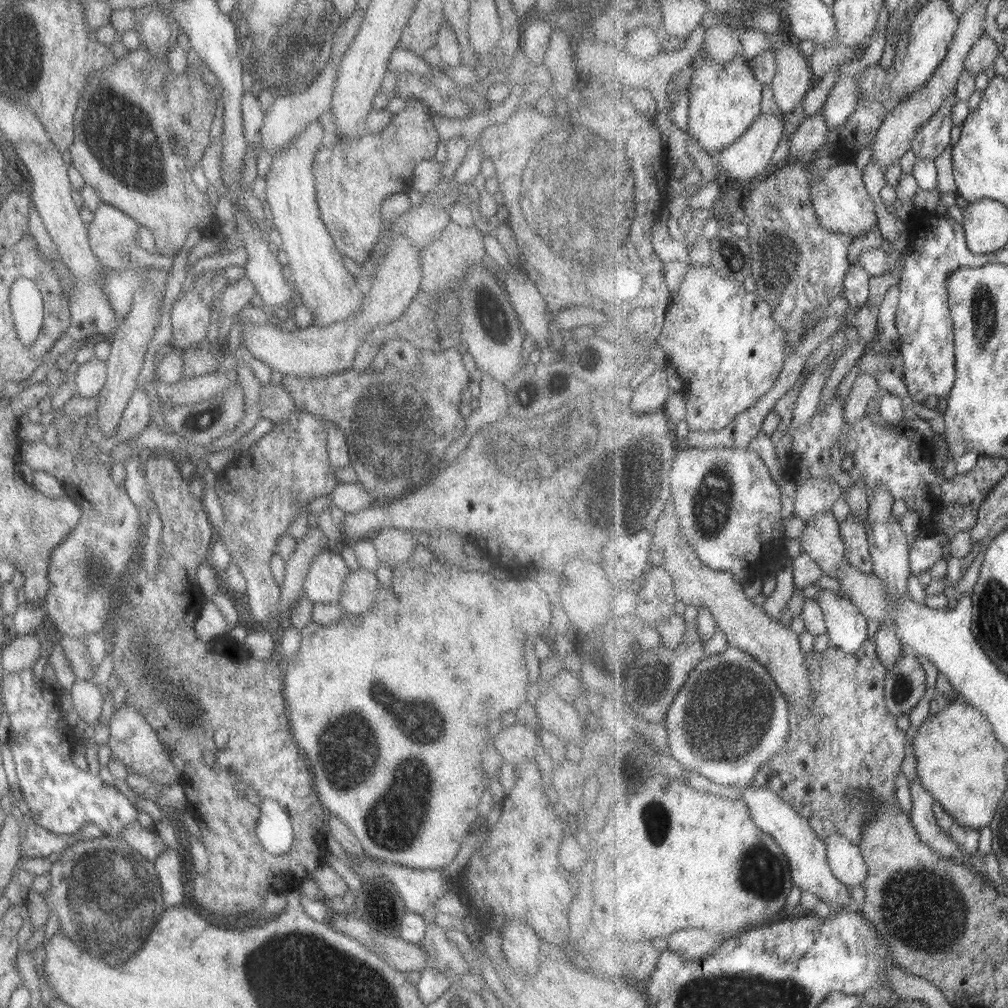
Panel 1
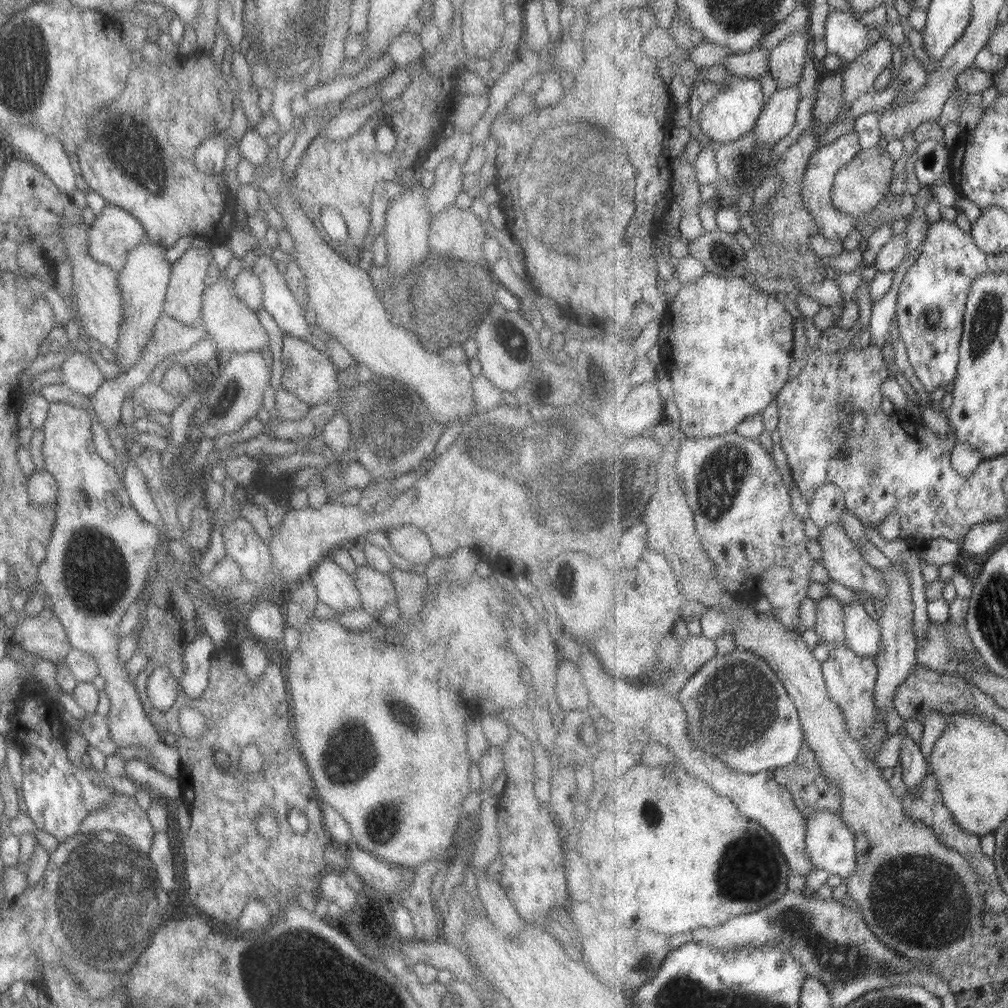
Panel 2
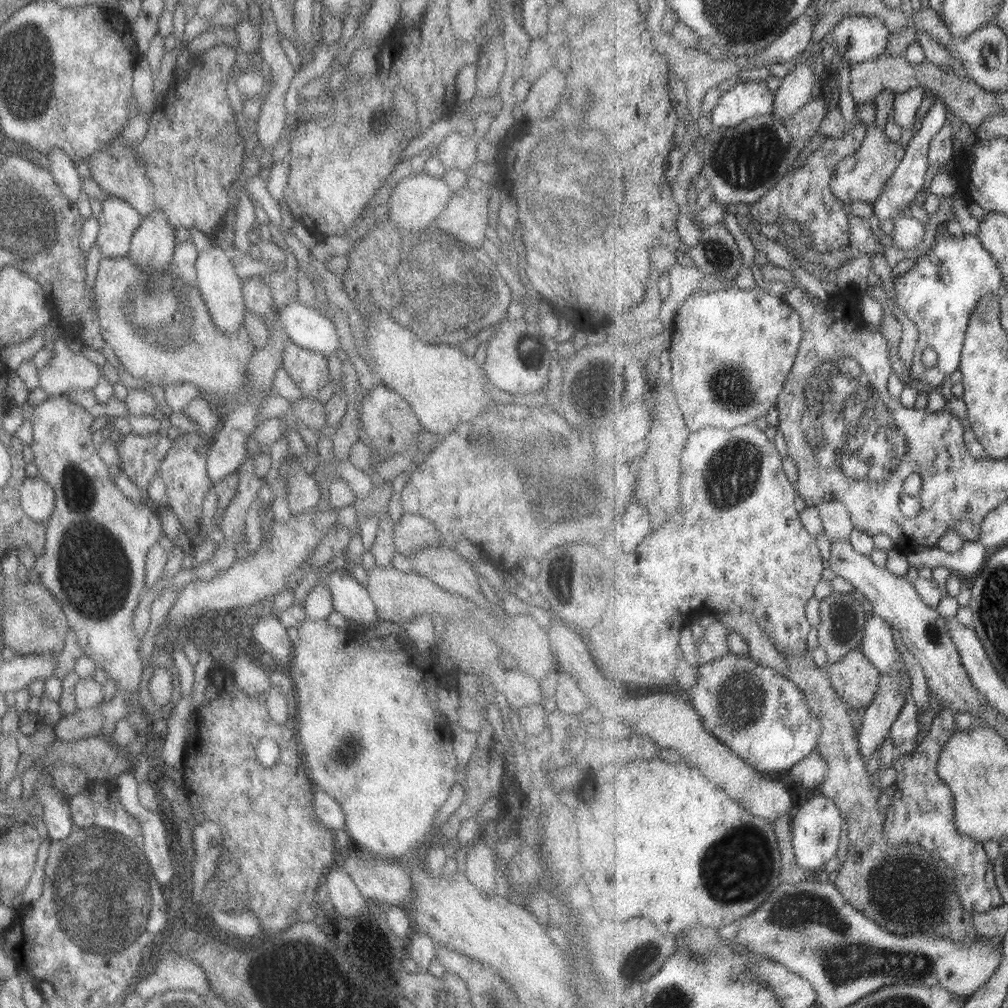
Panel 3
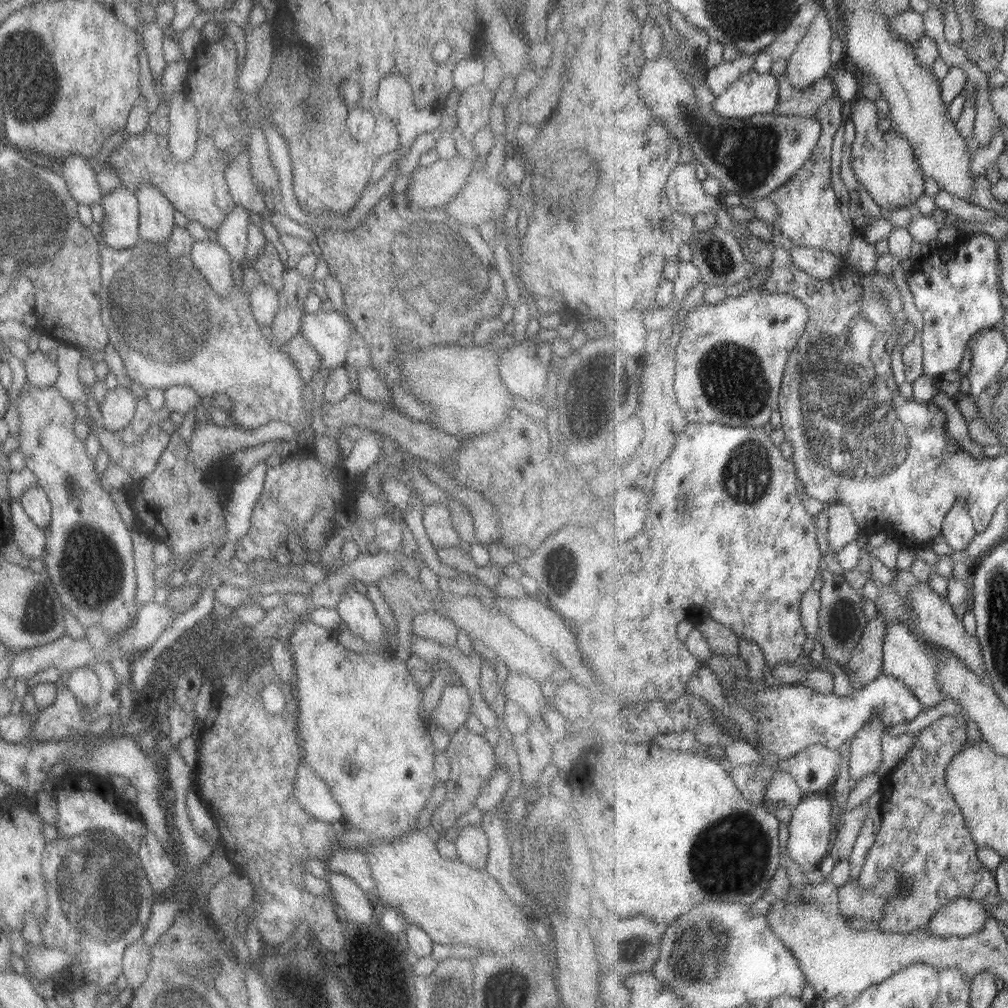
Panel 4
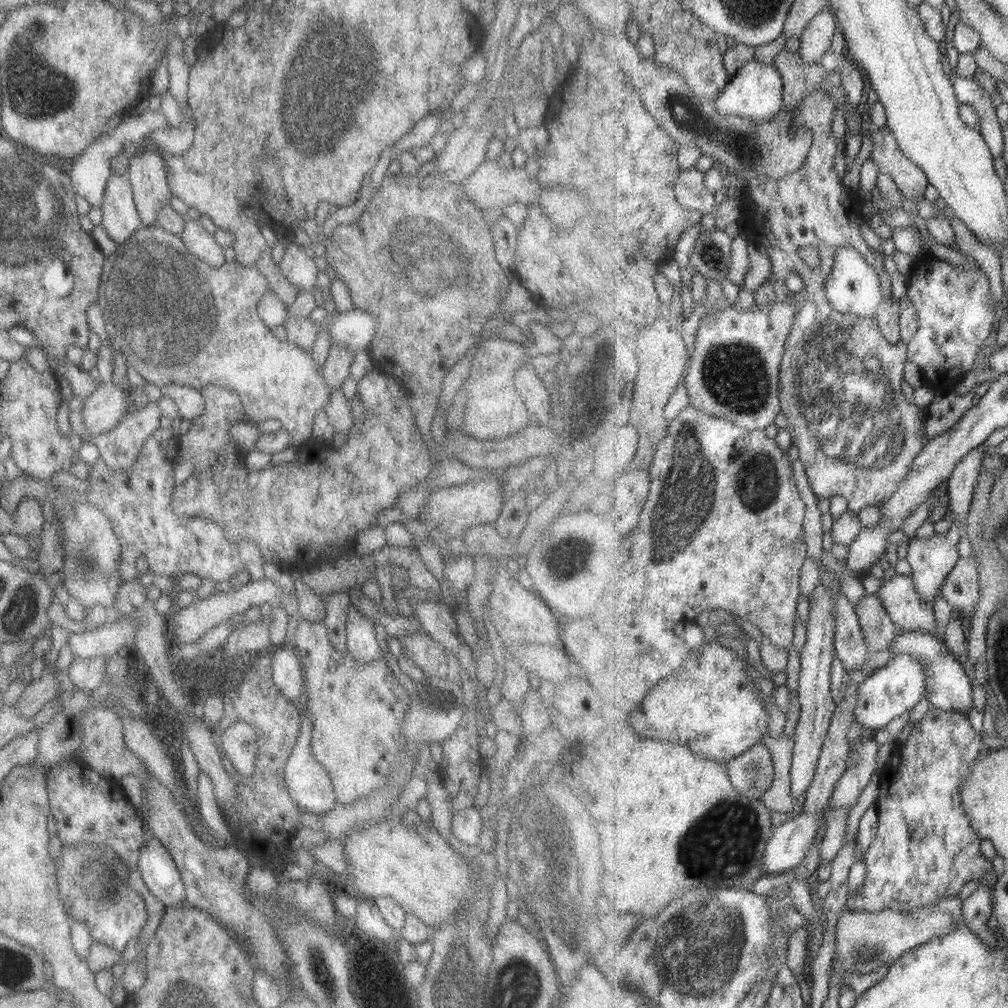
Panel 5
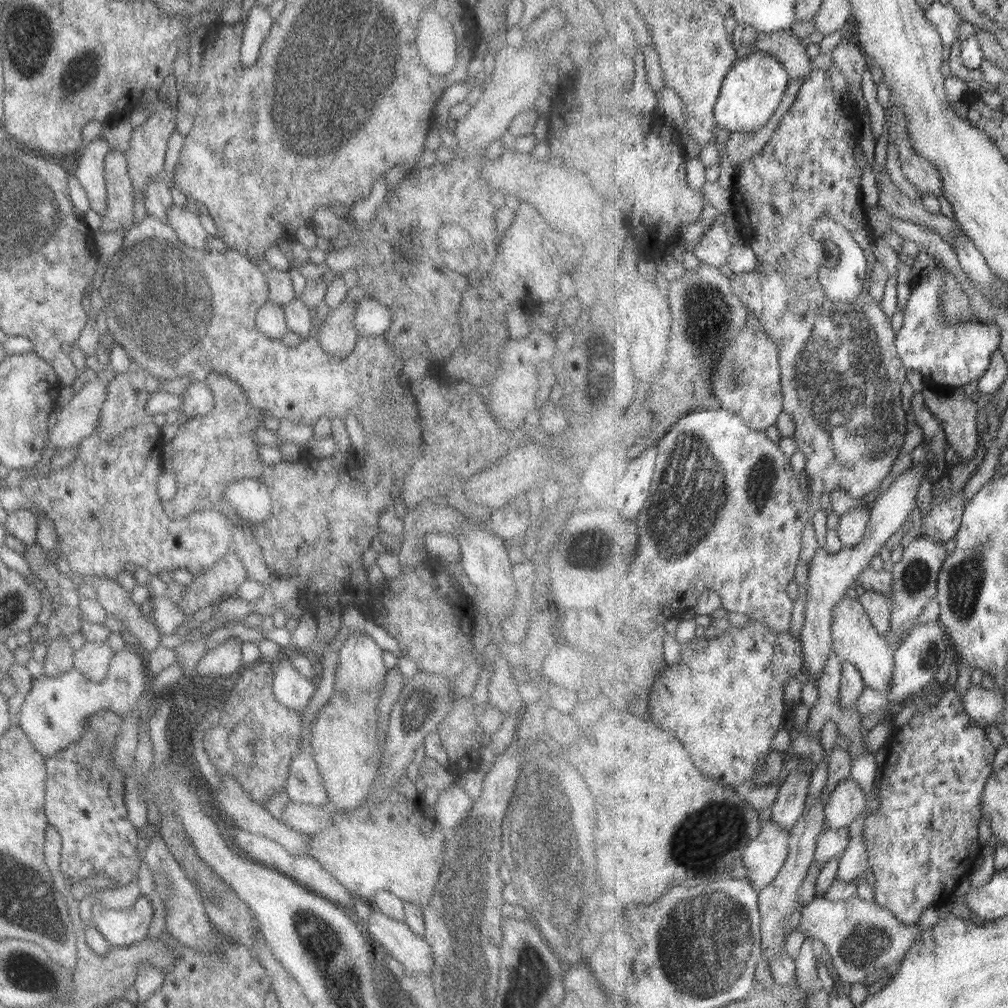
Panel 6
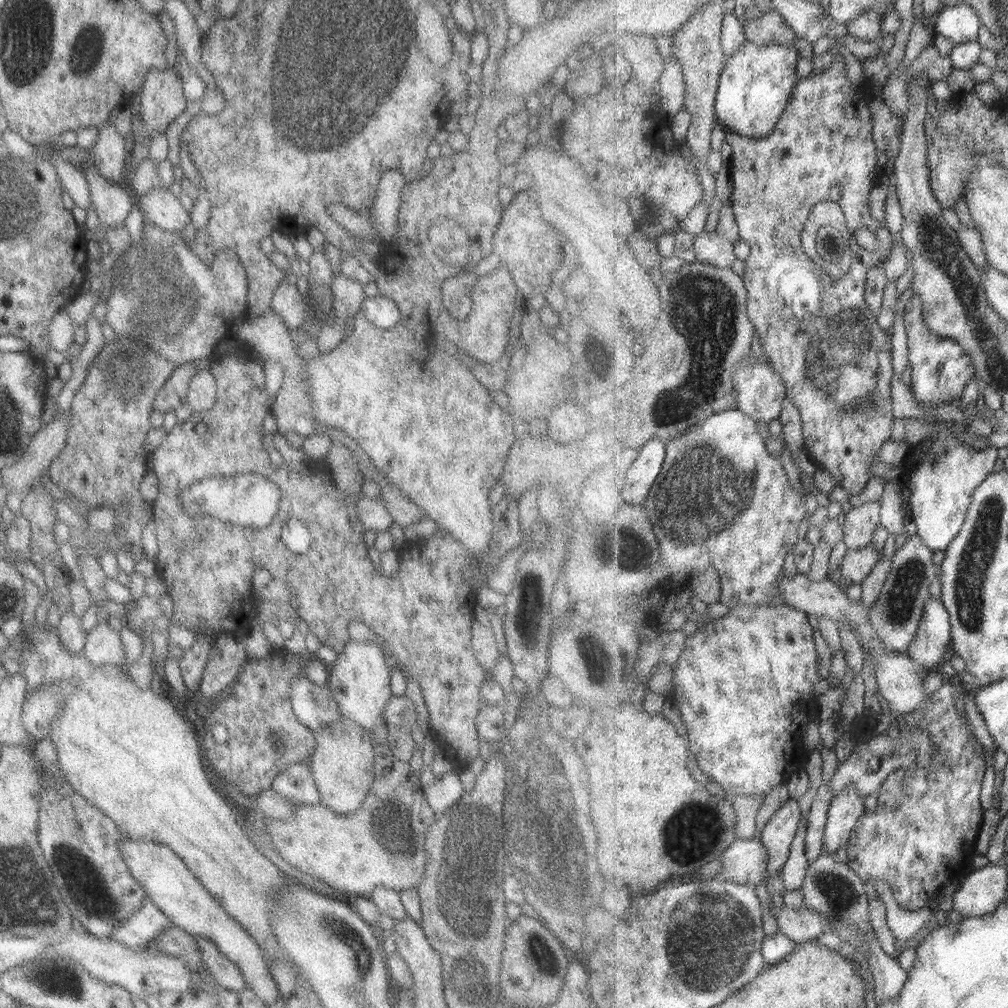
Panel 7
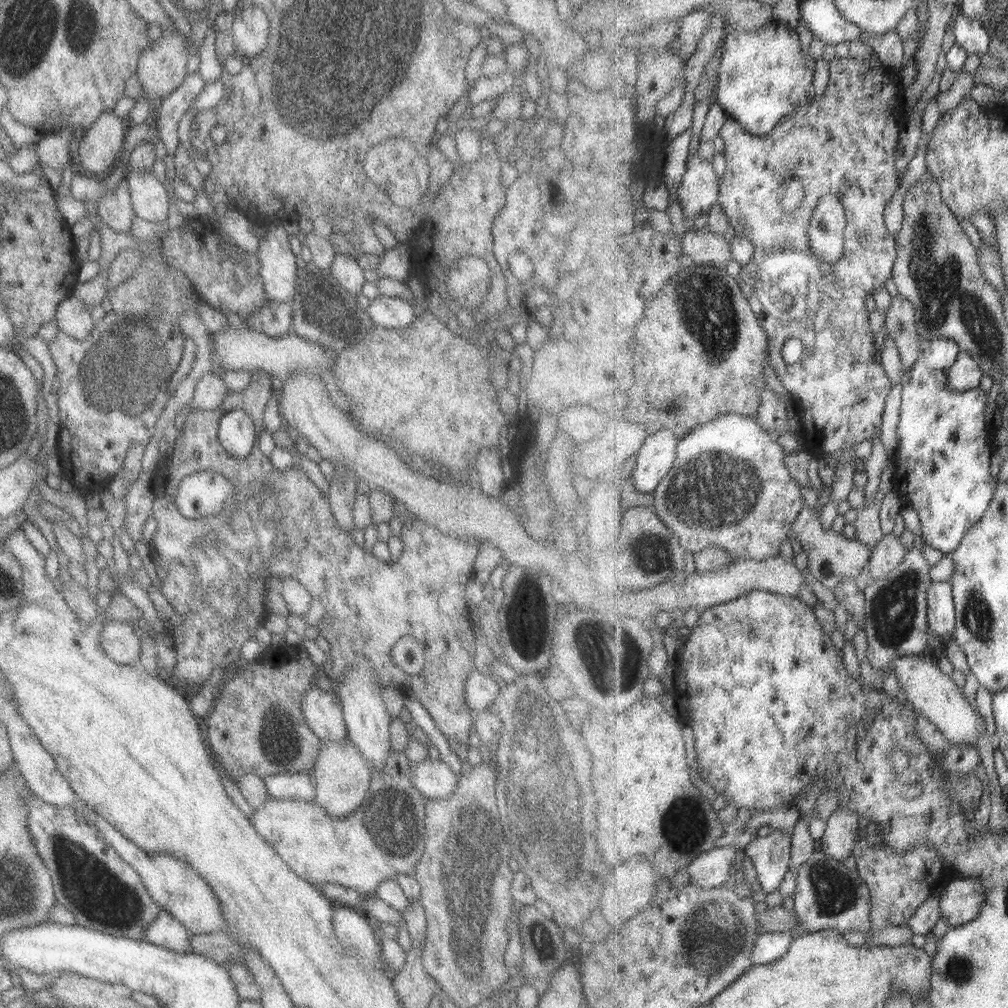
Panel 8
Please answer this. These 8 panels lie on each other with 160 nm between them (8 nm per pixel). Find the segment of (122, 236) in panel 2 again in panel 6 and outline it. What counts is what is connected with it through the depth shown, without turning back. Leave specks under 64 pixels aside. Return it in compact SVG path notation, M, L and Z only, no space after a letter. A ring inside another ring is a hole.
M110 151L104 158L105 212L98 231L109 233L129 229L133 224L133 185L128 176L124 155Z

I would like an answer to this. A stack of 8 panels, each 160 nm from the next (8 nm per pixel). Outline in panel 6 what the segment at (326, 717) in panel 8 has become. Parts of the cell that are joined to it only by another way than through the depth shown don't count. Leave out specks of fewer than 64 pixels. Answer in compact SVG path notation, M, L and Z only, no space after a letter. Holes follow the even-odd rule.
M288 655L273 668L270 682L270 693L274 700L303 718L305 707L315 692L315 682L301 676L291 666Z

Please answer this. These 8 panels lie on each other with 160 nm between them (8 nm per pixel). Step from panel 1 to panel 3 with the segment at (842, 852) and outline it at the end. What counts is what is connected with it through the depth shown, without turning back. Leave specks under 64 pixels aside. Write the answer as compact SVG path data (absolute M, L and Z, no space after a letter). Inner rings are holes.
M817 794L796 805L792 816L792 843L796 850L796 859L803 868L811 870L815 875L837 856L839 844L841 844L843 822L844 818L839 807L825 795Z

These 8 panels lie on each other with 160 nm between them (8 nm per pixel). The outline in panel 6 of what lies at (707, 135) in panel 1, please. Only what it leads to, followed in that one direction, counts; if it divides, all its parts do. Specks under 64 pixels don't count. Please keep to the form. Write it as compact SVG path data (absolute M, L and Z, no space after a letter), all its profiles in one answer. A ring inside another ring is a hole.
M757 50L751 55L738 58L723 83L714 108L718 127L729 132L753 132L767 126L775 110L781 106L790 81L788 69L768 52Z

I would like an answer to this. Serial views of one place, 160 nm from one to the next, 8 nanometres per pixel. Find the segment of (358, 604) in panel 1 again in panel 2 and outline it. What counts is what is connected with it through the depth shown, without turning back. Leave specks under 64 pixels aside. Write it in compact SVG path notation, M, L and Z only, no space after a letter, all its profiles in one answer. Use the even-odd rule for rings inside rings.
M355 566L353 584L357 589L360 608L369 616L379 618L379 612L396 602L396 594L388 574L367 566Z

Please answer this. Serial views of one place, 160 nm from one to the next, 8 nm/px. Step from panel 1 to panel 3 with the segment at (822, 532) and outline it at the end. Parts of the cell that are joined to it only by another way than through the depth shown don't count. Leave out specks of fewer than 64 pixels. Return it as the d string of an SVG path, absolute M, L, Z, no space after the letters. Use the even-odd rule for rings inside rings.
M833 541L829 561L837 576L848 581L871 602L873 614L888 621L900 632L903 643L921 664L930 692L936 694L945 709L971 714L980 721L980 726L993 729L983 721L985 710L993 706L985 702L982 694L973 685L969 672L964 668L957 645L950 635L948 620L936 609L925 604L922 596L906 577L894 575L889 569L878 567L871 557L861 554L851 541Z

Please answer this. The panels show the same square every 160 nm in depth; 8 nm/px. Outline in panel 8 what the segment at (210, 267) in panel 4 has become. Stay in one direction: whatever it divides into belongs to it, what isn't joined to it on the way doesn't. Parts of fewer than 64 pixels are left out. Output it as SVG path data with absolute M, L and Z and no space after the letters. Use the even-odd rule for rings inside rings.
M143 171L128 172L125 182L128 184L130 204L135 217L157 224L166 221L170 191L165 191L150 173Z

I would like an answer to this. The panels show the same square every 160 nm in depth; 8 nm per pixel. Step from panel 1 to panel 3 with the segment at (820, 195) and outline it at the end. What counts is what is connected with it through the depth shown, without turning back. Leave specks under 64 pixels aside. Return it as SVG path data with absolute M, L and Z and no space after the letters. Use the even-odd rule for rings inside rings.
M875 126L867 128L867 133L861 146L845 160L837 165L837 171L832 179L832 192L845 206L861 201L873 206L884 194L889 180L904 160L906 151L900 141L893 141L887 137L884 130Z

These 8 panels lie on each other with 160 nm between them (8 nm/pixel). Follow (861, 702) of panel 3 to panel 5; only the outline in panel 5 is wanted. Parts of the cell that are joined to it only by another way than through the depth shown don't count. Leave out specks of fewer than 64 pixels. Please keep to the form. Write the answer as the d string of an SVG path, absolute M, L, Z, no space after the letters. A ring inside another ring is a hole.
M877 592L864 594L855 607L871 654L889 648L900 629L893 622Z

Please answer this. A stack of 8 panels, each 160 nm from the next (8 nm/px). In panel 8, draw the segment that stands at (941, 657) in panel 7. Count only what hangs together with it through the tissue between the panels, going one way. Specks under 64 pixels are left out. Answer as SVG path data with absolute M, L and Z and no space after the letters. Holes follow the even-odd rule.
M952 581L934 582L928 590L928 621L929 628L935 636L943 638L947 632L954 632L956 630L957 613L956 601L953 596Z

